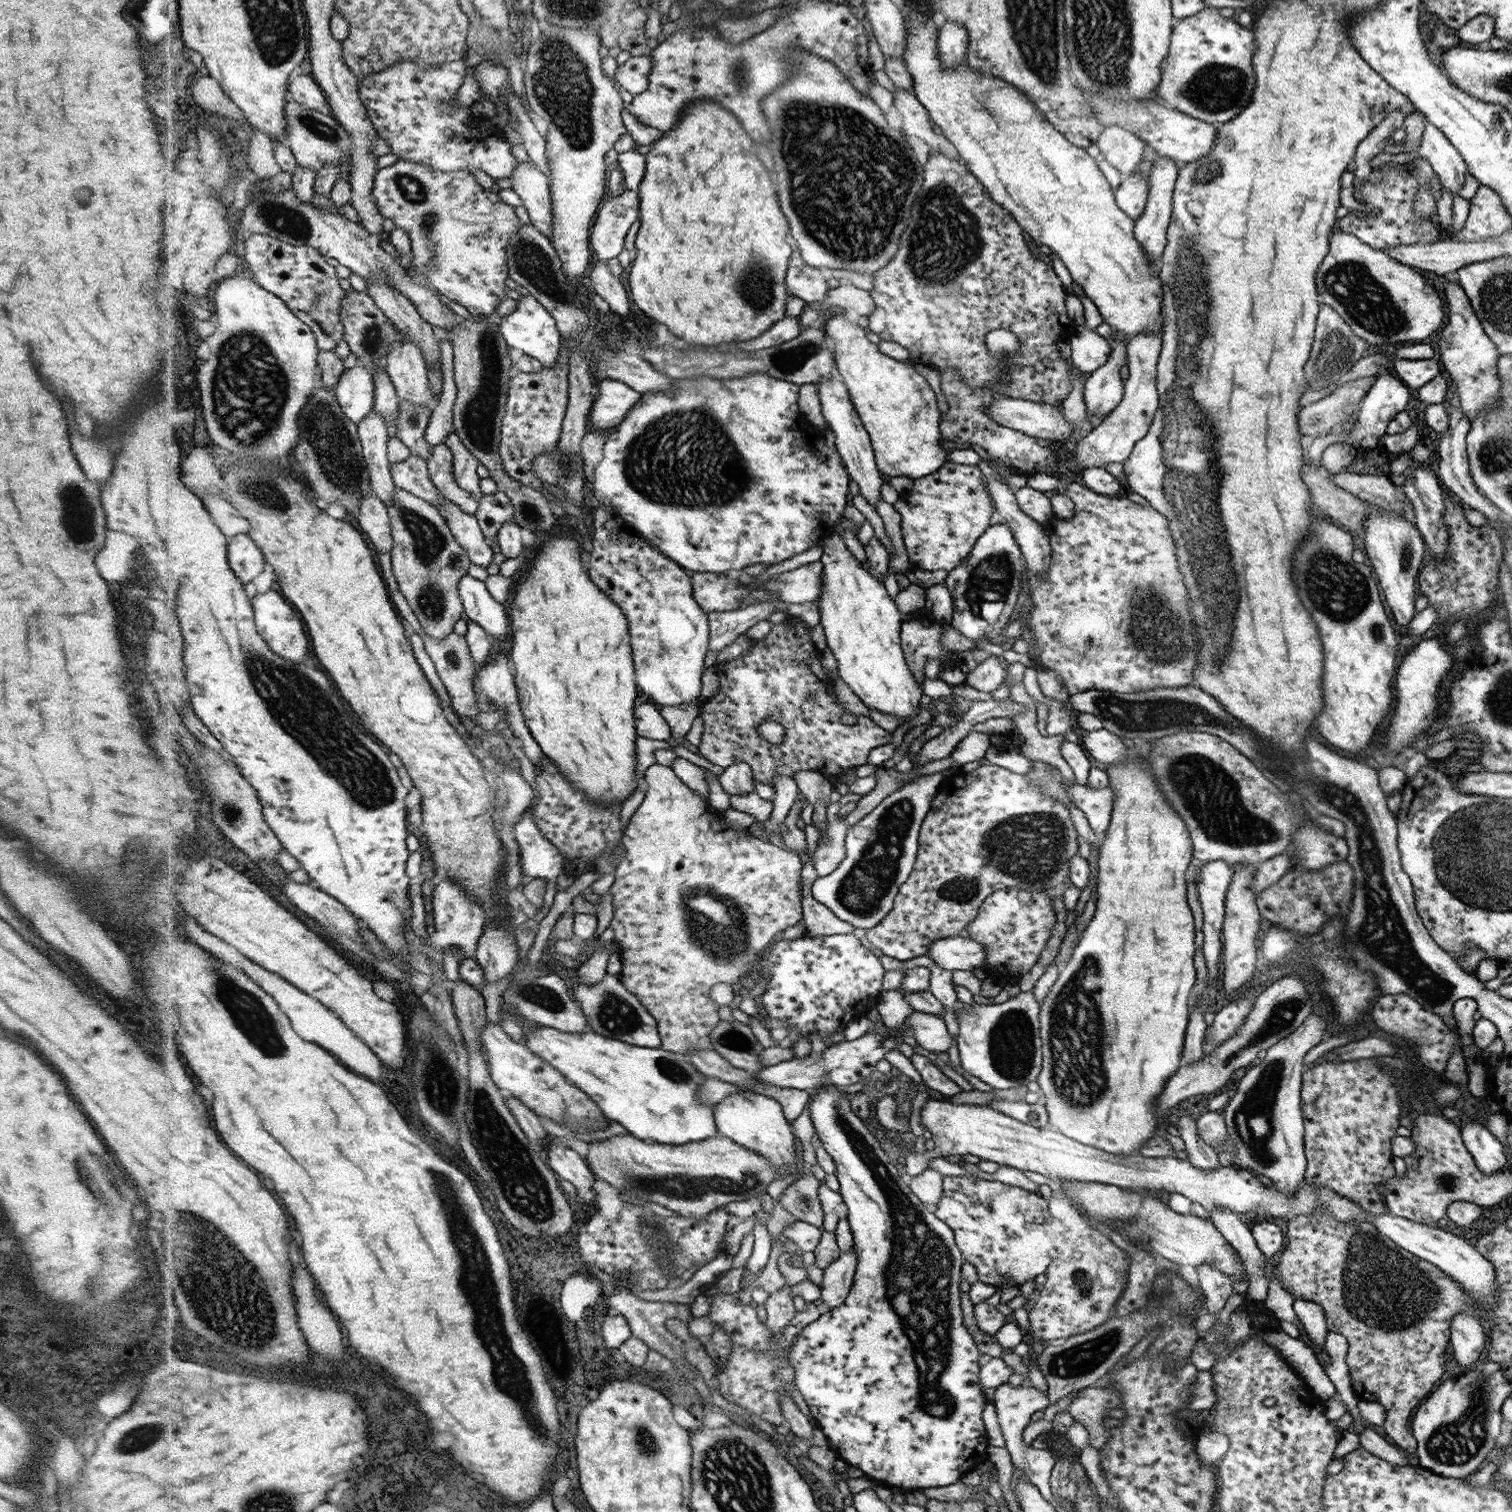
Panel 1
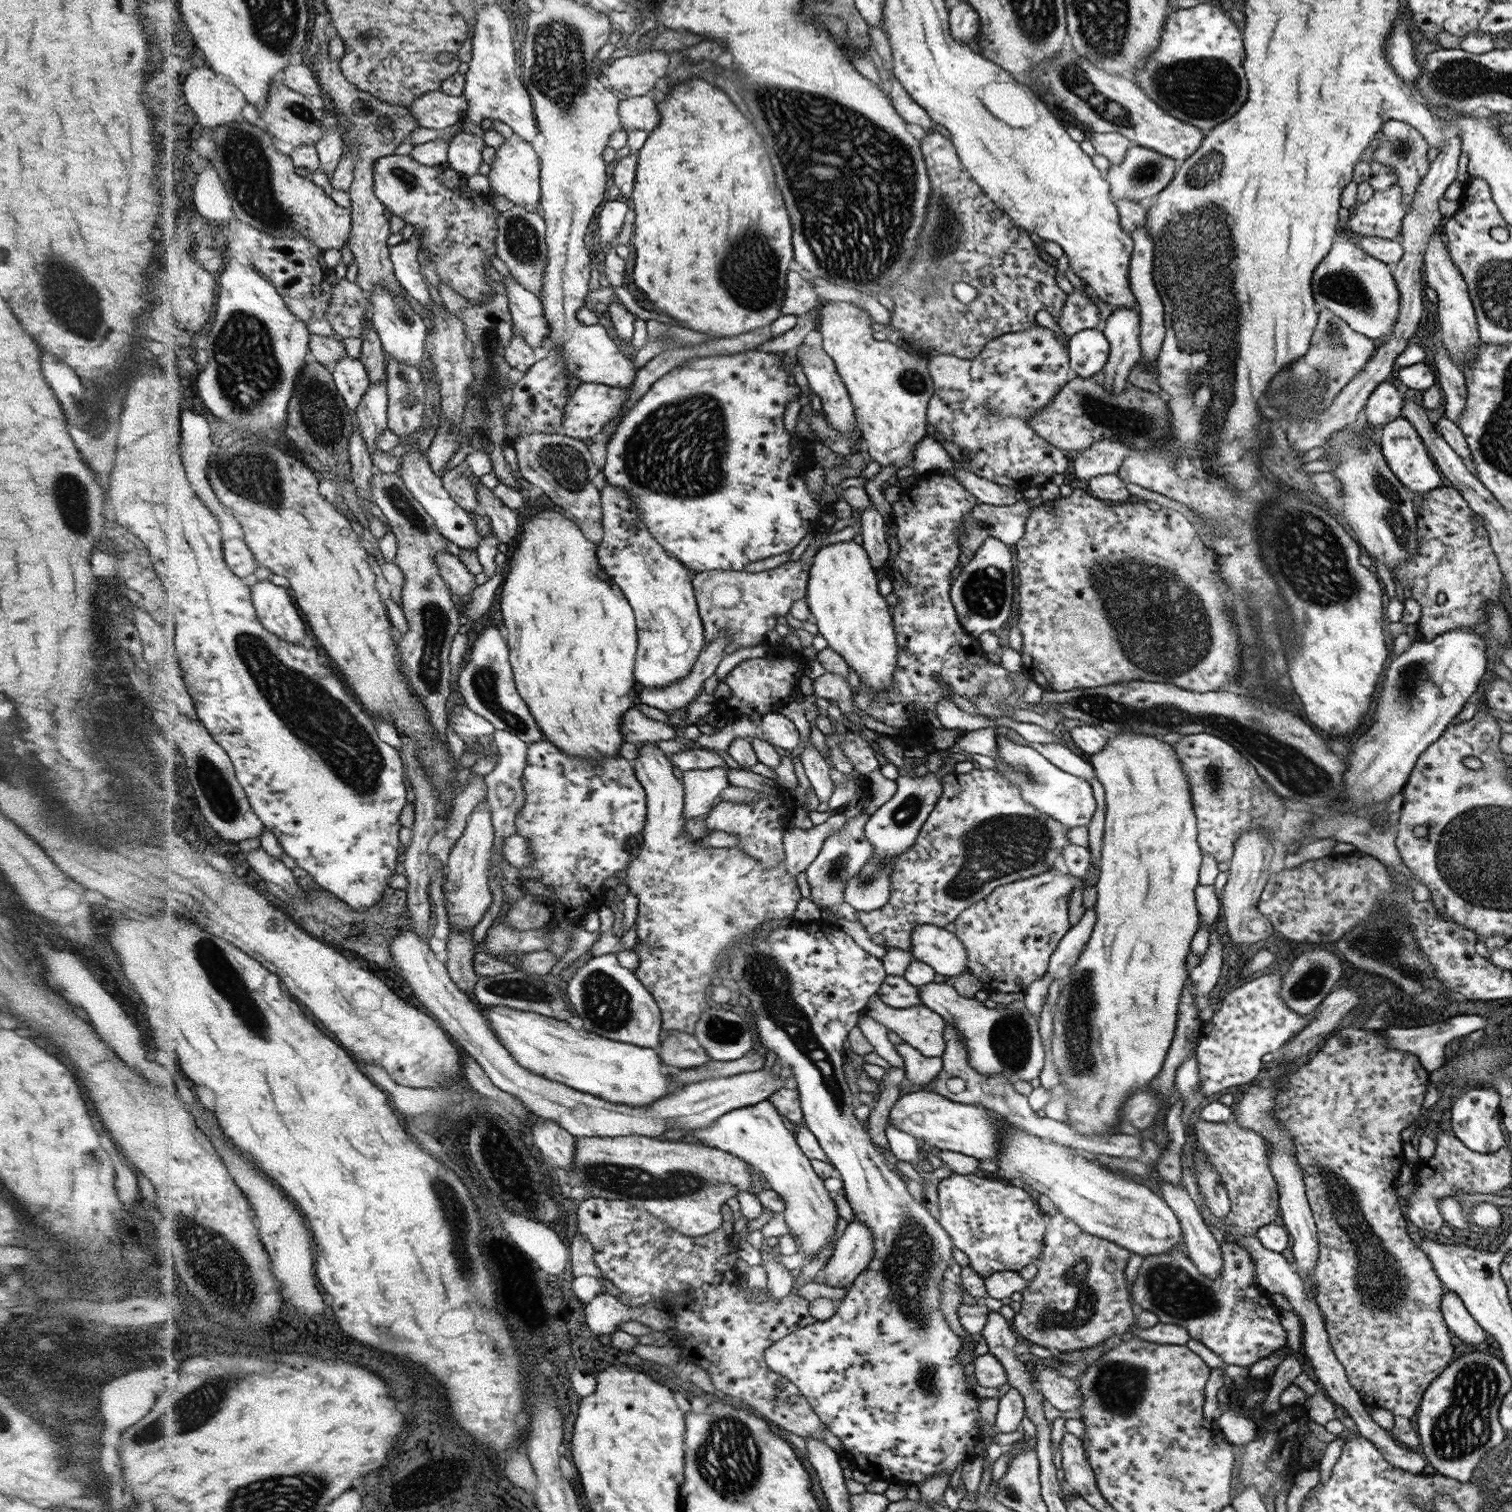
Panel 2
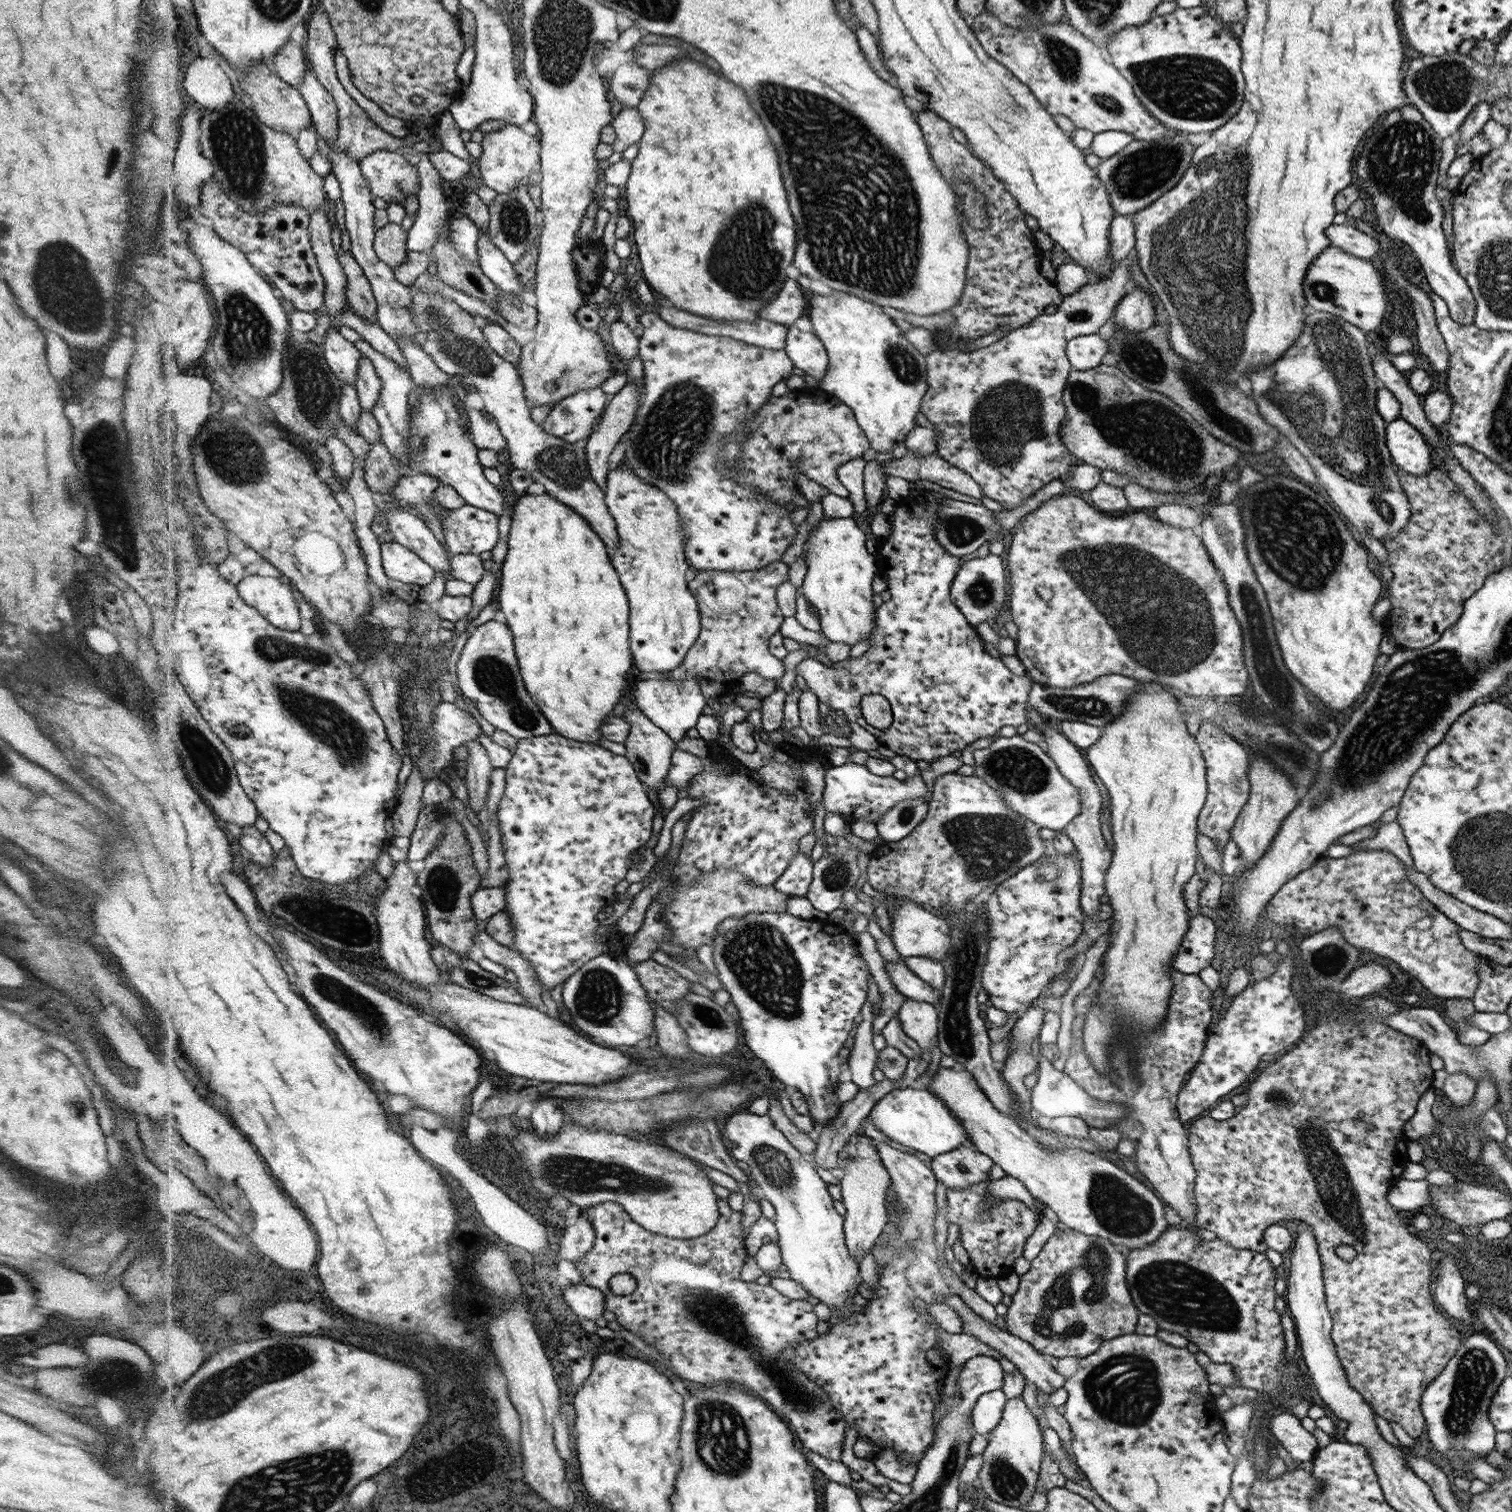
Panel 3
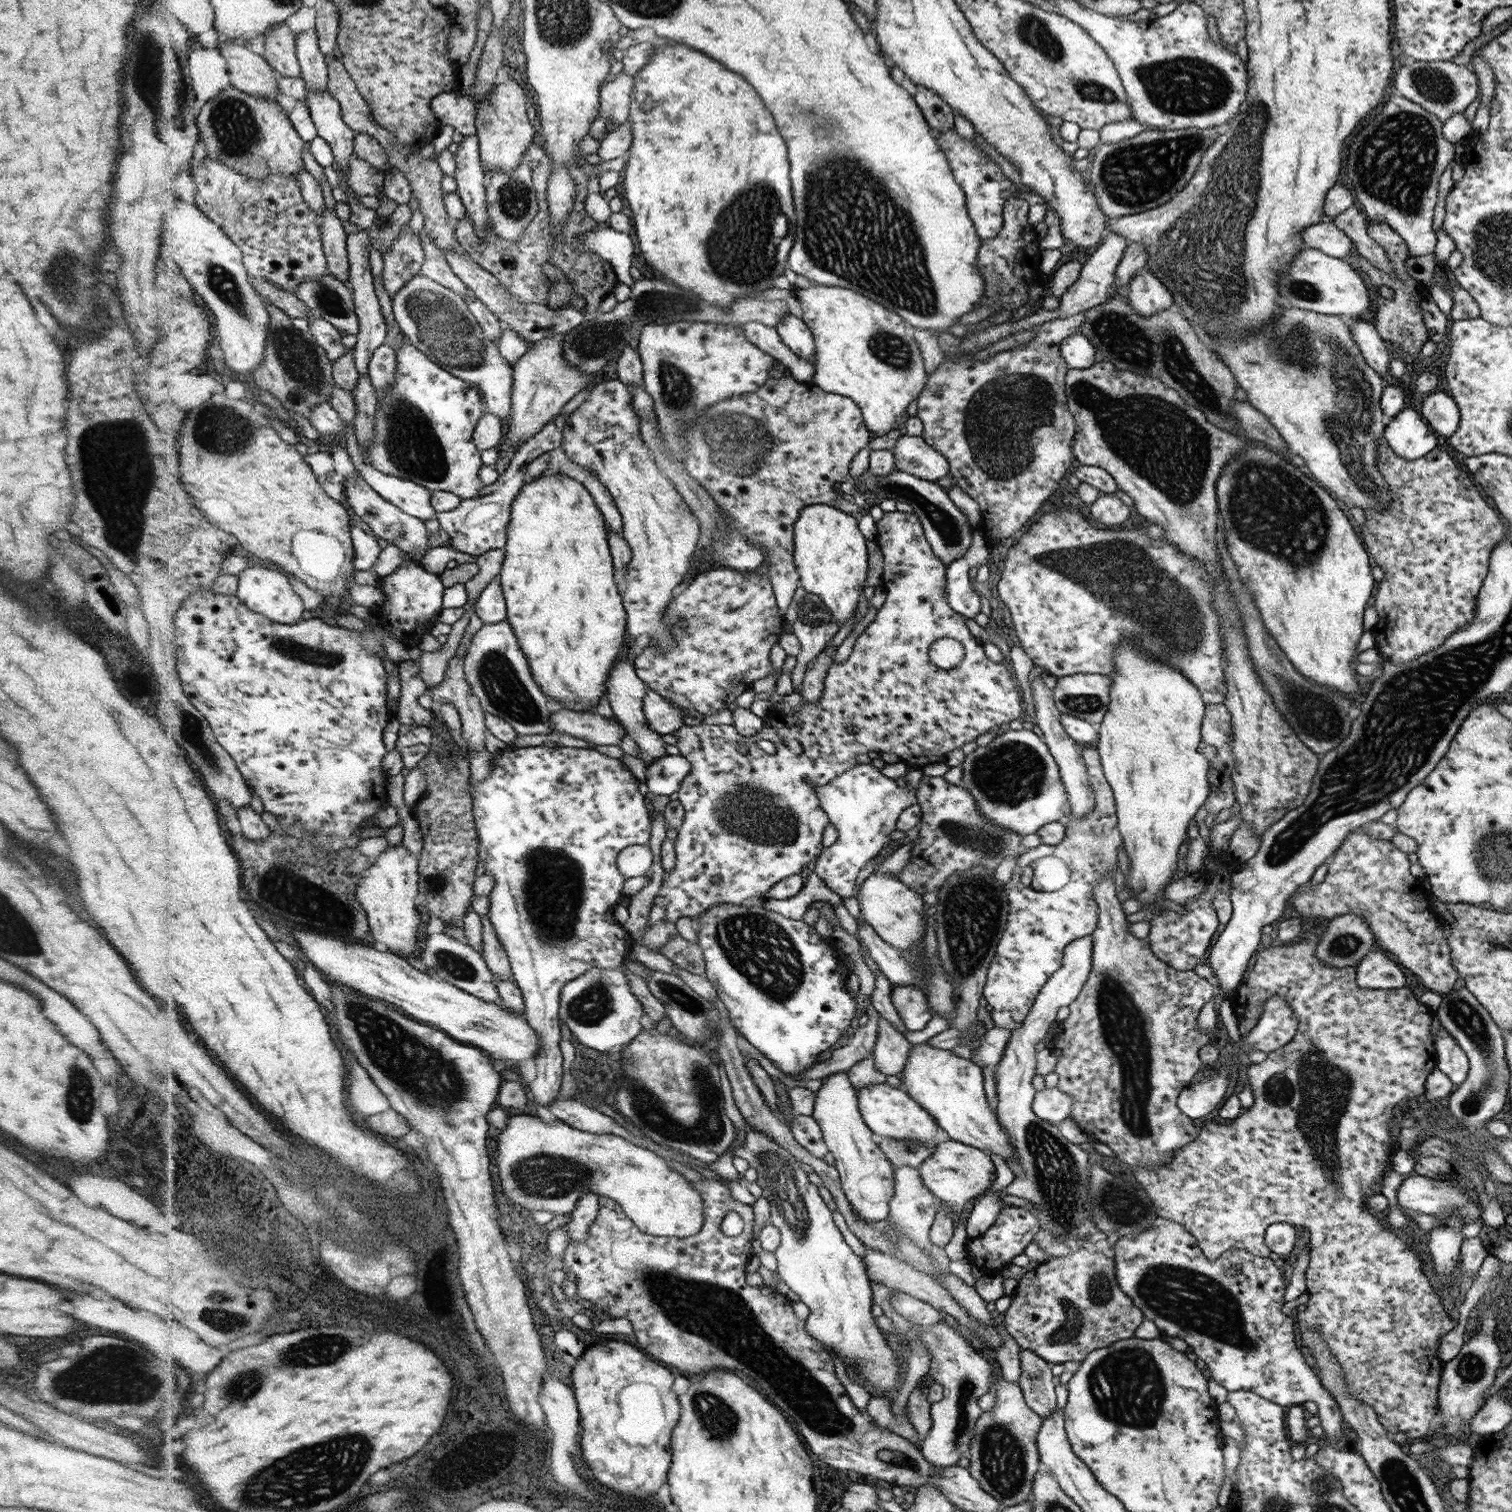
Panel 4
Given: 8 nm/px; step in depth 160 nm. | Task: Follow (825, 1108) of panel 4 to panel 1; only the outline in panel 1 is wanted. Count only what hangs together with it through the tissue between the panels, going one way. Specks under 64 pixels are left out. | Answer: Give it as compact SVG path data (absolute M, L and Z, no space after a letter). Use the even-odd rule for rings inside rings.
M852 1246L847 1251L841 1251L828 1268L824 1269L821 1285L821 1300L831 1310L843 1304L851 1292L855 1281L856 1265L859 1258Z

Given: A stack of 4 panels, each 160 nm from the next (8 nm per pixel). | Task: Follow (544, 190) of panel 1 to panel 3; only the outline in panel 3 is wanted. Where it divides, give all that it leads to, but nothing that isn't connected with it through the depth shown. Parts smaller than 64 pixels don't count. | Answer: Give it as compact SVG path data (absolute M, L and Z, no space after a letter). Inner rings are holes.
M505 123L498 130L486 133L479 142L482 146L482 154L479 157L479 170L482 175L483 184L498 194L510 194L512 190L520 190L524 184L528 184L530 170L534 168L538 156L538 140L530 134L526 134L522 128Z

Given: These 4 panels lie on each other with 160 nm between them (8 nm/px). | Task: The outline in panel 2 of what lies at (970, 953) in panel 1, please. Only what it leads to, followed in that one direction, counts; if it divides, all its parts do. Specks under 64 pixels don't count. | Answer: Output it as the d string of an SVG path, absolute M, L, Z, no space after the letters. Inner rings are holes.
M920 925L913 935L911 955L920 962L929 964L937 974L942 974L950 979L962 974L966 970L967 951L962 940L950 930L934 925Z

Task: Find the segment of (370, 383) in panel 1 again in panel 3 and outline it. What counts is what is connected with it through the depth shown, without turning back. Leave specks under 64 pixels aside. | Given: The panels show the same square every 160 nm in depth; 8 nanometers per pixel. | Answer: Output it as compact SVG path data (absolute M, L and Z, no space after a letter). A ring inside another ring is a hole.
M332 327L325 340L325 354L328 363L346 385L356 385L359 377L360 364L365 355L350 342L340 329Z

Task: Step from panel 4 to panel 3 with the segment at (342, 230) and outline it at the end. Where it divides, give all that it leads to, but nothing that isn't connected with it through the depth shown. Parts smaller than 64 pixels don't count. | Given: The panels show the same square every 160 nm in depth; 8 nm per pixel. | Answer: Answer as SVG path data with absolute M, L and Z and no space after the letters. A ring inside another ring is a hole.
M342 249L339 252L339 257L349 281L347 296L350 306L354 307L360 316L365 316L371 321L378 321L379 304L373 284L365 276L355 254L352 251L346 252Z

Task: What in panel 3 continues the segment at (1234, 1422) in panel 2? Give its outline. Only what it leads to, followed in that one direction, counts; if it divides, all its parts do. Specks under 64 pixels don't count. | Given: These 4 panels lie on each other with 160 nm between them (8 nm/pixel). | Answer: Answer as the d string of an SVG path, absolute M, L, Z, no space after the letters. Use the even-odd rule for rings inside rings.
M1285 1413L1273 1417L1270 1427L1260 1427L1260 1429L1272 1429L1274 1438L1298 1463L1314 1460L1320 1449L1314 1435L1302 1427L1300 1420L1294 1414Z

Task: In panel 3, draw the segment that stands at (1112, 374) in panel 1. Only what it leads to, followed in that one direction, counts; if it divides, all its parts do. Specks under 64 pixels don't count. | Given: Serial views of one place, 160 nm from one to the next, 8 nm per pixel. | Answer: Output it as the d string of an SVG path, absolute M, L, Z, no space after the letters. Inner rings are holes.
M1140 287L1125 294L1117 304L1115 327L1123 331L1142 332L1155 325L1155 306L1152 297Z

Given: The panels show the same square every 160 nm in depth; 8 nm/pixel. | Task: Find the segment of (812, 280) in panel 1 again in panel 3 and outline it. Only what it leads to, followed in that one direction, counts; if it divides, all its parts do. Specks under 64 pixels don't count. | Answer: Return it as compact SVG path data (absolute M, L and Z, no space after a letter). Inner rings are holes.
M793 275L779 290L778 296L760 313L760 319L789 327L807 314L808 308L808 293L796 282Z

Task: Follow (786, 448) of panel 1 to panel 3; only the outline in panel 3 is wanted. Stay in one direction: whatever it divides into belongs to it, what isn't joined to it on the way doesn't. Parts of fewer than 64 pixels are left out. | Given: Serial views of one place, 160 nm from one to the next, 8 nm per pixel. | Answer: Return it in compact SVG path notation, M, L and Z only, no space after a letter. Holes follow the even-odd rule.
M646 312L639 316L639 322L644 326L642 335L639 336L639 356L644 363L644 375L641 384L644 386L644 389L640 391L640 385L638 385L638 389L636 389L636 386L632 385L632 383L627 383L619 392L609 398L608 405L597 423L597 430L594 430L590 434L590 438L584 442L587 465L589 468L588 472L590 473L591 480L593 480L598 487L602 489L605 488L608 474L608 456L612 454L614 446L622 441L625 448L625 458L622 461L625 462L625 465L630 467L637 477L663 490L676 503L677 509L679 510L679 517L681 518L680 527L684 529L685 535L687 536L687 542L685 542L686 555L691 559L695 572L705 570L755 571L763 569L765 566L770 565L771 562L780 561L782 554L784 554L785 550L795 541L797 533L794 523L792 523L792 519L790 518L790 513L800 508L800 506L806 506L808 504L806 497L801 493L794 501L787 502L787 504L779 504L779 502L774 501L774 498L769 498L767 494L763 494L763 491L759 490L758 486L757 488L743 486L742 482L735 482L733 478L724 476L723 470L718 470L720 462L724 462L724 466L730 467L731 469L735 469L735 467L739 465L740 458L744 456L743 447L740 444L747 441L747 426L745 426L745 424L751 421L755 417L755 414L759 413L759 410L770 401L772 387L778 384L780 380L786 381L786 379L794 373L795 363L792 362L791 357L784 348L780 350L770 350L727 336L707 335L685 328L678 328L672 326L668 321L662 320L657 313Z

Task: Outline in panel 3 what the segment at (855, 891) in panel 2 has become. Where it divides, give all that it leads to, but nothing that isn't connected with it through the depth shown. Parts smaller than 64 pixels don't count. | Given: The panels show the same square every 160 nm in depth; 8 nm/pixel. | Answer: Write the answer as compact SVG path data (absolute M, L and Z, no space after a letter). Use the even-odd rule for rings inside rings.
M924 798L902 801L883 814L878 822L874 822L880 838L886 843L895 843L909 834L923 822L928 812L928 803Z

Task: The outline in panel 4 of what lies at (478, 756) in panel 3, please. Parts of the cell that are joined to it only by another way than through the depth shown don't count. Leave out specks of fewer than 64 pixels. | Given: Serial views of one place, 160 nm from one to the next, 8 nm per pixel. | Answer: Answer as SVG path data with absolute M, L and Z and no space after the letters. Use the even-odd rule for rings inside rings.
M454 656L447 665L444 681L428 692L433 701L452 704L461 716L462 740L467 743L468 752L482 752L485 749L486 712L480 700L472 694L464 678L464 658Z

